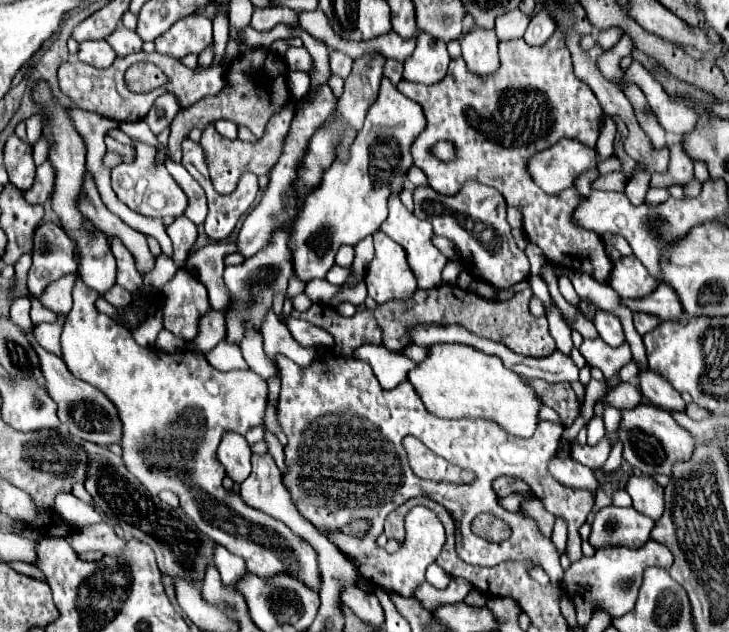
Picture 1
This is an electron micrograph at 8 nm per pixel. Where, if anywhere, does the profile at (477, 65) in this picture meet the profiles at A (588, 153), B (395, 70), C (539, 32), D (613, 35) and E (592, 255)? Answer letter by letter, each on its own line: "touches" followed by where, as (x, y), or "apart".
A: apart
B: apart
C: apart
D: apart
E: touches (483, 75)

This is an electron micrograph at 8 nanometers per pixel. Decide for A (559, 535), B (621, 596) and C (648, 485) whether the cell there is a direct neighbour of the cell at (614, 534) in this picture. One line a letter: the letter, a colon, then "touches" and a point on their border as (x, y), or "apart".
A: apart
B: touches (623, 546)
C: touches (643, 513)

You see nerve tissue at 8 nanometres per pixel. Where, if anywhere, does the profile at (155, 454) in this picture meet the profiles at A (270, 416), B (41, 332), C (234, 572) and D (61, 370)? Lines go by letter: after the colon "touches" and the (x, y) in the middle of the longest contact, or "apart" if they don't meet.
A: touches (264, 413)
B: touches (60, 336)
C: touches (233, 554)
D: touches (100, 391)

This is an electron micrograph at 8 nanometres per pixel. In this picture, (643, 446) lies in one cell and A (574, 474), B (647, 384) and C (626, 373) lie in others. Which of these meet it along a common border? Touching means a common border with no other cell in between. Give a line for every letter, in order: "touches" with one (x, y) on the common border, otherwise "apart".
A: apart
B: touches (659, 407)
C: apart

